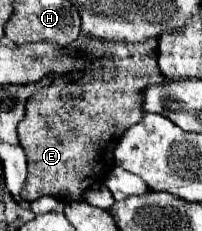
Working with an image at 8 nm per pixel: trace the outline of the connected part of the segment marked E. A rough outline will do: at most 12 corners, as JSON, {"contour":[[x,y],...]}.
{"contour":[[84,38],[18,124],[20,198],[82,200],[162,84],[158,38]]}

